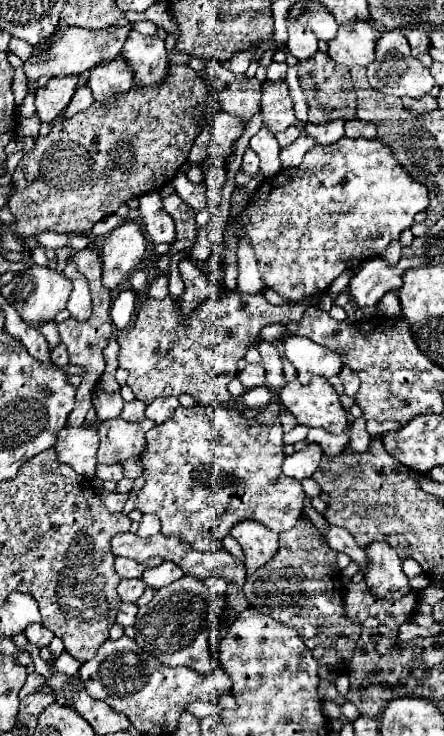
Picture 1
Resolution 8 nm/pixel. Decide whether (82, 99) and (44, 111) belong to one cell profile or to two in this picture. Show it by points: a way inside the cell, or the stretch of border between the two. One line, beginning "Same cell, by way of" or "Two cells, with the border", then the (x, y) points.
Two cells, with the border (62, 117), (76, 92), (77, 86), (81, 82)

